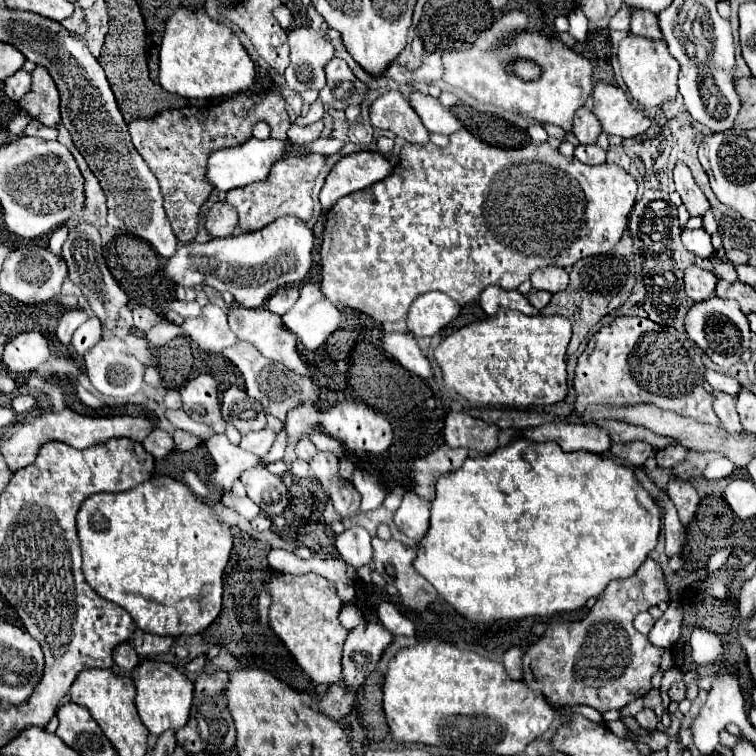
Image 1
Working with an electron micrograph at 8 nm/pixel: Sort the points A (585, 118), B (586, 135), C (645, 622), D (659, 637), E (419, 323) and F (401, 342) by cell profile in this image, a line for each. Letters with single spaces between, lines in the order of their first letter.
A B
C
D
E
F

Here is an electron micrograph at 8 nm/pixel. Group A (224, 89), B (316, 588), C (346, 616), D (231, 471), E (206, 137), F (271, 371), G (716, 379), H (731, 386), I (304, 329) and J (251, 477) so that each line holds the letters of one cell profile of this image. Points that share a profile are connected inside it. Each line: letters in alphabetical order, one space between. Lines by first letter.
A
B
C
D
E
F
G H
I
J

